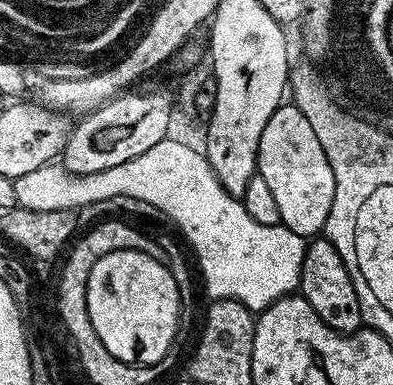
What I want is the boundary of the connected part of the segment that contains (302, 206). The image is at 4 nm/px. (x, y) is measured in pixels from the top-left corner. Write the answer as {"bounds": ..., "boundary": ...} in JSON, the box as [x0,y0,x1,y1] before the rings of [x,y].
{"bounds":[256,103,335,238],"boundary":[[[294,103],[282,104],[271,114],[257,147],[256,175],[267,181],[267,187],[279,205],[281,223],[295,234],[313,238],[324,229],[327,214],[331,214],[331,202],[335,198],[335,174],[331,174],[331,162],[311,130],[311,122]]]}

